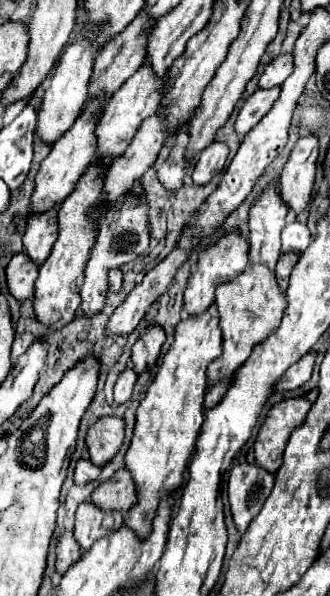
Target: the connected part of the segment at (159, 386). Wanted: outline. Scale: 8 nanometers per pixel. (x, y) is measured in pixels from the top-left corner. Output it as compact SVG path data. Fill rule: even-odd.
M210 305L200 315L188 315L176 325L176 337L170 349L166 351L162 365L150 383L146 397L136 409L136 427L130 441L130 447L126 451L126 467L132 473L136 481L138 491L138 503L124 515L124 523L136 531L140 539L146 539L146 535L152 529L152 519L158 509L158 501L164 493L176 493L184 485L184 471L188 465L188 459L192 457L192 447L196 445L196 435L200 433L202 417L202 401L204 401L204 389L206 389L206 367L212 359L220 357L222 353L222 331L220 331L220 315L216 311L216 305Z

